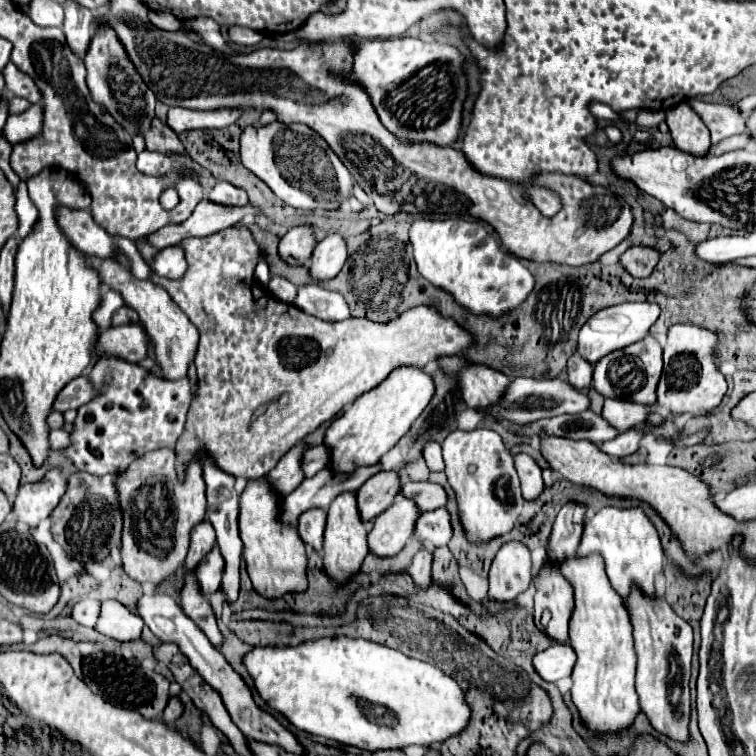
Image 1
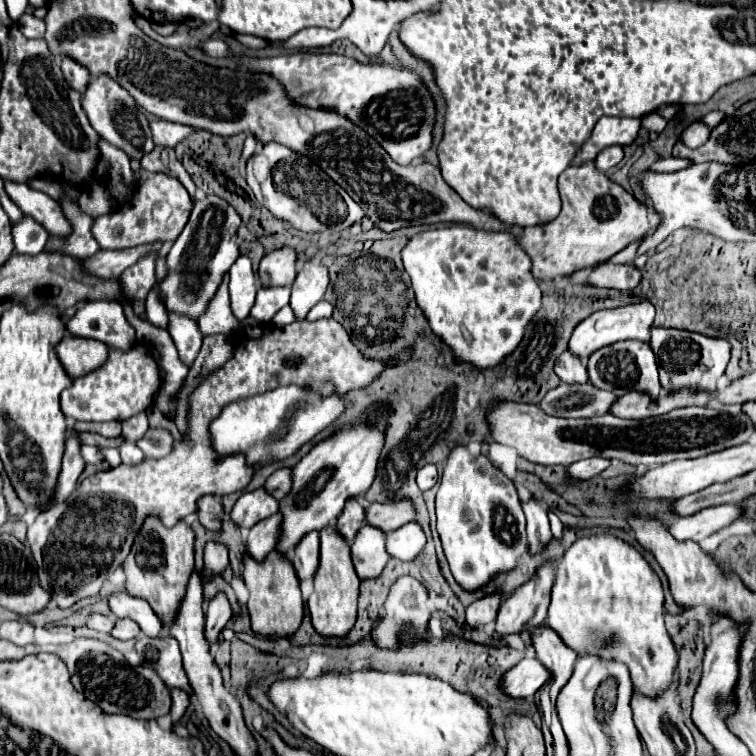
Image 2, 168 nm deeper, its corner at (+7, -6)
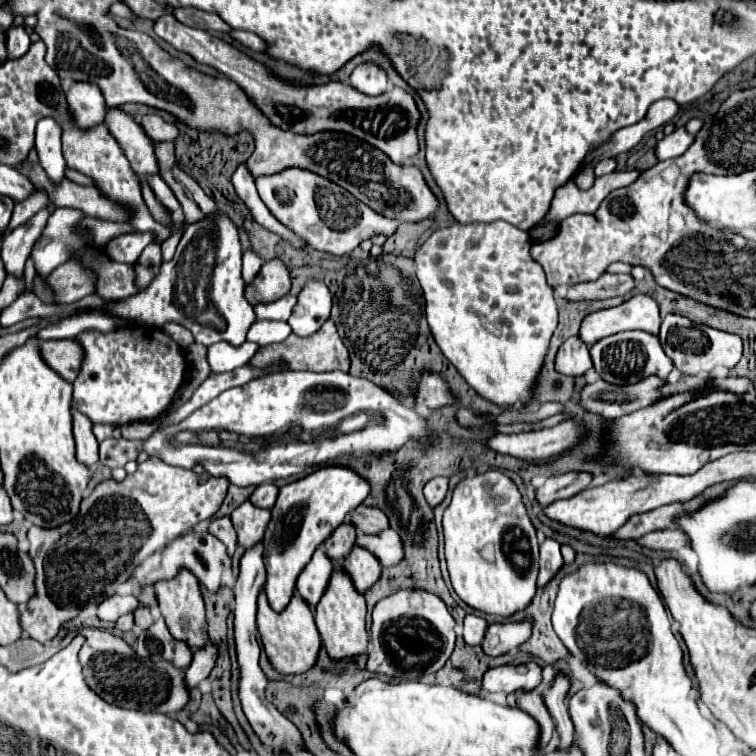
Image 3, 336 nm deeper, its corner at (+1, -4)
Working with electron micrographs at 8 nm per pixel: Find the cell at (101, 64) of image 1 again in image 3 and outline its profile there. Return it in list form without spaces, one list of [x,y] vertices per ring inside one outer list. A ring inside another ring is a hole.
[[[106,108],[104,118],[106,128],[116,138],[120,148],[124,150],[126,158],[130,160],[132,170],[138,176],[158,172],[156,156],[154,156],[154,142],[144,132],[144,128],[136,122],[136,118],[120,108]]]

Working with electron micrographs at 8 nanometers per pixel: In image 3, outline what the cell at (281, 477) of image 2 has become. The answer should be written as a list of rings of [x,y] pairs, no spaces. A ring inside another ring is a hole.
[[[272,482],[260,484],[256,492],[250,496],[250,500],[254,500],[256,506],[260,508],[272,508],[276,504],[276,498],[278,498],[278,486]]]

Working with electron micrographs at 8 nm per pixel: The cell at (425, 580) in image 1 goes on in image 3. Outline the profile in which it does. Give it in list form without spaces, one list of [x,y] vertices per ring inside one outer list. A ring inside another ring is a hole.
[[[420,588],[398,590],[390,598],[380,600],[372,610],[372,650],[368,652],[366,668],[396,680],[416,680],[422,674],[438,672],[454,650],[454,626],[452,614],[436,594]]]

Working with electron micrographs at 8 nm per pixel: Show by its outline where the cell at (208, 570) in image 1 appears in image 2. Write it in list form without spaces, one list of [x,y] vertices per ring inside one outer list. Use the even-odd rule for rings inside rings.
[[[210,540],[204,552],[204,574],[220,574],[228,566],[228,546]]]

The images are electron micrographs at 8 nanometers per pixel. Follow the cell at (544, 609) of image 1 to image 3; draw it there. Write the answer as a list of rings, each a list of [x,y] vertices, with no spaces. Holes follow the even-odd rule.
[[[558,672],[558,674],[554,674],[550,686],[542,692],[542,700],[544,700],[546,708],[550,710],[556,732],[560,736],[560,744],[558,744],[560,750],[570,748],[572,740],[574,740],[574,726],[570,722],[568,708],[566,708],[568,690],[570,690],[570,676],[564,672]]]

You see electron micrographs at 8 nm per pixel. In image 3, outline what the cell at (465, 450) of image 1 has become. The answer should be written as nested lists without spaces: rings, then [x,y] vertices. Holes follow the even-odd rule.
[[[502,470],[494,472],[476,472],[474,476],[462,478],[454,492],[450,506],[444,510],[442,518],[444,540],[446,540],[446,562],[452,586],[456,594],[472,608],[484,610],[488,614],[510,616],[518,610],[524,610],[534,592],[536,592],[536,576],[538,576],[538,540],[536,530],[528,518],[526,506],[522,502],[522,494],[516,484]]]

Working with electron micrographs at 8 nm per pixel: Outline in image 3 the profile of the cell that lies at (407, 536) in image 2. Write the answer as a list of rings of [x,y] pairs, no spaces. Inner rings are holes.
[[[392,528],[384,530],[382,534],[374,534],[374,536],[360,534],[356,544],[374,550],[374,554],[378,554],[378,560],[382,562],[382,566],[400,564],[404,560],[404,554],[406,554],[400,534],[396,530],[392,530]]]

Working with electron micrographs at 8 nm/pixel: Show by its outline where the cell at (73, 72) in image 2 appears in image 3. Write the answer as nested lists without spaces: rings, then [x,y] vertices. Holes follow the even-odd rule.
[[[72,82],[66,92],[66,100],[70,102],[70,110],[74,110],[74,122],[80,128],[90,128],[104,122],[106,102],[98,86],[90,82]]]

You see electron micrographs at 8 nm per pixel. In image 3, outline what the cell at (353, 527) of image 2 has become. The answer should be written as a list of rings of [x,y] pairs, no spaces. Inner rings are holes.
[[[342,522],[324,542],[326,554],[332,560],[344,560],[346,554],[354,548],[354,544],[356,544],[356,528],[352,526],[352,522]]]

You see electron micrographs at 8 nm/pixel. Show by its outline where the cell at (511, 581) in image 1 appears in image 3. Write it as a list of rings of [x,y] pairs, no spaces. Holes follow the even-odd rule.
[[[468,614],[464,618],[464,640],[470,644],[470,646],[478,646],[482,640],[484,640],[484,634],[486,634],[486,620],[476,616],[476,614]]]

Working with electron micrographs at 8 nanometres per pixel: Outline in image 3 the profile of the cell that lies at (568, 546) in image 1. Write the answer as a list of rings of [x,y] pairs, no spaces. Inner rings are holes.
[[[526,618],[522,622],[496,622],[486,630],[486,638],[482,648],[488,656],[500,656],[524,644],[532,634],[532,620]]]

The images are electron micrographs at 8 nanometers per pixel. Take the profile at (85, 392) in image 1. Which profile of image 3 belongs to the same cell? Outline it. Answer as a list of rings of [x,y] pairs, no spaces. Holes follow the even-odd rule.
[[[128,326],[110,334],[82,334],[78,342],[84,346],[84,362],[78,378],[74,380],[72,404],[88,416],[94,424],[130,424],[138,420],[152,420],[162,412],[168,412],[176,390],[186,374],[184,350],[160,328],[154,326]]]

